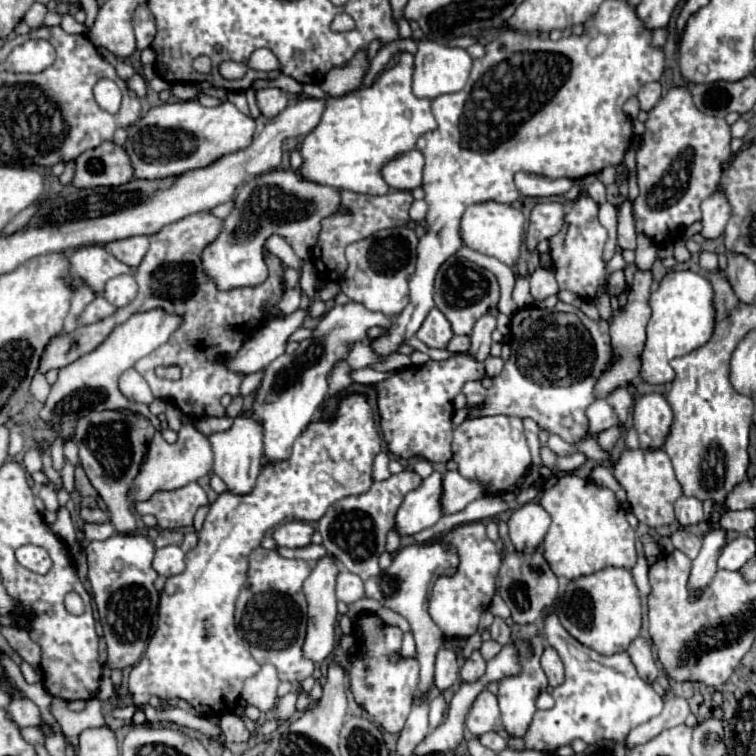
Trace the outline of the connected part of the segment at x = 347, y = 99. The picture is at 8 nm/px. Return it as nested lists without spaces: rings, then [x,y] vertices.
[[[402,52],[398,64],[382,72],[370,88],[362,88],[340,98],[328,96],[318,85],[305,84],[303,93],[324,99],[326,108],[320,124],[302,142],[304,164],[298,172],[306,174],[312,182],[338,186],[358,194],[386,194],[390,186],[382,176],[382,168],[390,160],[412,150],[422,134],[436,130],[432,100],[414,96],[412,74],[414,56]]]

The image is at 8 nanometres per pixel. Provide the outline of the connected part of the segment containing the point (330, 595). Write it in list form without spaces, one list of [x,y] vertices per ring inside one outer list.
[[[324,556],[322,560],[318,560],[316,568],[312,570],[310,578],[304,582],[304,594],[308,600],[308,634],[306,634],[306,642],[304,642],[304,658],[312,660],[314,664],[322,664],[334,648],[334,640],[336,640],[336,618],[338,618],[338,608],[336,608],[336,596],[334,596],[334,586],[336,586],[336,574],[338,574],[338,564],[332,556]]]

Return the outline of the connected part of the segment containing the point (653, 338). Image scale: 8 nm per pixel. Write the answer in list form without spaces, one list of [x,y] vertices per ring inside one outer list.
[[[668,272],[660,288],[650,294],[652,318],[646,326],[646,348],[642,352],[642,370],[640,376],[650,384],[668,384],[674,380],[674,370],[670,368],[670,360],[676,356],[684,356],[700,346],[704,346],[712,334],[716,324],[716,306],[714,306],[714,290],[708,278],[696,272]]]

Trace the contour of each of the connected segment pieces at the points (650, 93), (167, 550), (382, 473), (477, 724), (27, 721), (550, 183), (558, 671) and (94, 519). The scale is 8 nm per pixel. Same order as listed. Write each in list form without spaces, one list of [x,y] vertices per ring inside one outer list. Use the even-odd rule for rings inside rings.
[[[650,82],[650,84],[644,84],[640,90],[638,90],[638,102],[640,102],[640,108],[644,112],[650,112],[658,100],[662,96],[662,90],[660,90],[660,84],[658,82]]]
[[[164,546],[164,548],[156,550],[152,566],[162,576],[174,576],[174,574],[180,574],[186,568],[184,558],[186,556],[178,546]]]
[[[380,452],[374,460],[374,480],[386,480],[391,476],[391,473],[388,469],[388,454],[386,452]]]
[[[482,690],[476,696],[476,700],[474,700],[474,704],[466,716],[466,728],[474,736],[480,736],[480,734],[494,730],[498,718],[500,718],[500,710],[498,710],[496,696],[488,690]]]
[[[14,698],[10,708],[10,718],[20,726],[38,726],[42,724],[42,716],[40,716],[40,708],[30,700],[30,698]]]
[[[518,172],[514,178],[518,190],[522,196],[556,196],[556,194],[566,194],[572,188],[572,180],[570,178],[546,178],[546,176],[534,176],[528,172]]]
[[[546,646],[544,654],[542,654],[542,670],[546,672],[552,688],[556,688],[564,682],[564,664],[552,646]]]
[[[80,508],[80,516],[86,524],[106,524],[110,522],[110,510],[108,508]]]

